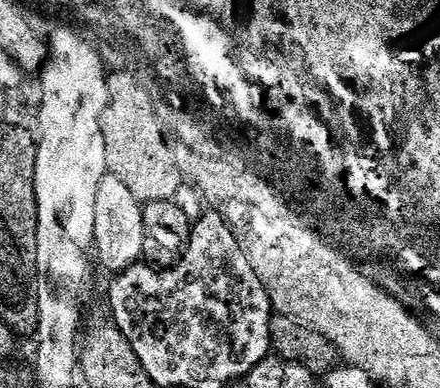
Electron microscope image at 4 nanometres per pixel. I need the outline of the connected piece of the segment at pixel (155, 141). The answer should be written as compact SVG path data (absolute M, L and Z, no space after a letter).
M123 76L111 77L107 86L110 99L104 109L102 134L109 173L116 175L140 203L171 201L184 182L184 175L177 166L167 131L162 131L162 122L158 119L159 107L149 98L148 92L138 93L135 85Z

